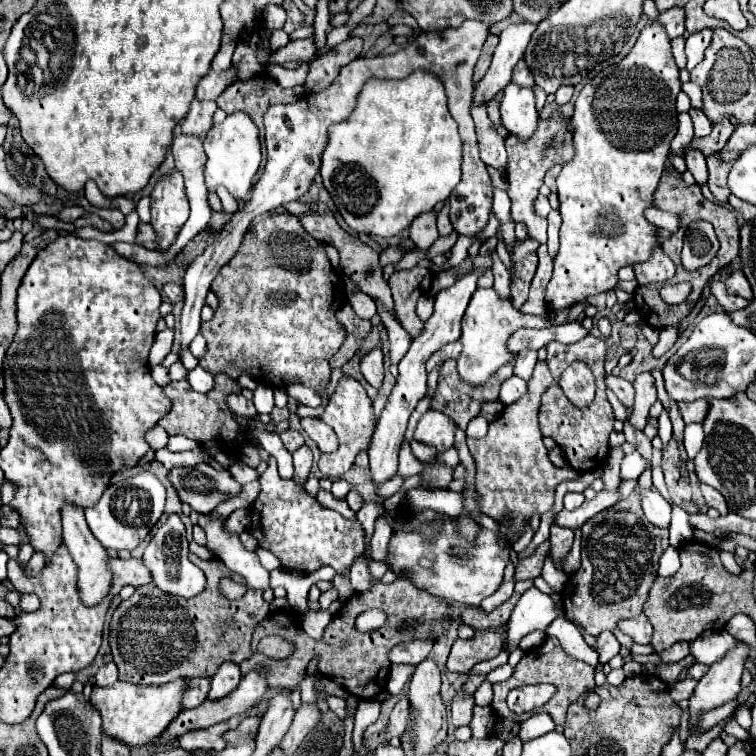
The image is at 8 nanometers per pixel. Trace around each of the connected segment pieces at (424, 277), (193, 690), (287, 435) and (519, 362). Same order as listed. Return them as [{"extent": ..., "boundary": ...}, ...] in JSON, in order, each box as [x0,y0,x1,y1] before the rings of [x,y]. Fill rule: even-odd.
[{"extent":[388,266,432,338],"boundary":[[[418,266],[410,270],[398,270],[388,278],[388,286],[396,304],[396,320],[404,324],[406,332],[410,332],[412,338],[420,336],[424,328],[424,320],[420,320],[416,314],[416,300],[430,290],[430,284],[432,272]]]},{"extent":[182,678,210,708],"boundary":[[[192,678],[192,682],[188,682],[188,690],[184,694],[182,706],[184,708],[196,708],[200,706],[210,690],[210,678]]]},{"extent":[280,428,304,452],"boundary":[[[292,428],[284,430],[284,432],[280,434],[280,438],[282,438],[284,446],[286,446],[290,452],[298,450],[298,448],[304,444],[304,438],[302,438],[302,434],[300,434],[300,432],[296,432],[296,430],[292,430]]]},{"extent":[514,348,538,382],"boundary":[[[530,348],[520,350],[518,358],[516,358],[516,364],[514,364],[514,374],[520,376],[520,378],[524,378],[528,382],[530,376],[532,376],[536,360],[538,360],[538,352],[536,350],[530,350]]]}]

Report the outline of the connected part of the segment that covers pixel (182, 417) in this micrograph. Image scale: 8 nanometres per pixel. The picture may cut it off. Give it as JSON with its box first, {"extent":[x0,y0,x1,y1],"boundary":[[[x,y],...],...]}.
{"extent":[158,374,250,458],"boundary":[[[218,374],[218,376],[214,378],[214,388],[212,388],[212,392],[208,392],[208,394],[194,392],[186,380],[172,382],[172,384],[164,386],[162,390],[164,390],[164,394],[170,398],[170,410],[162,416],[162,420],[158,420],[158,424],[168,432],[168,436],[182,434],[182,436],[186,436],[186,438],[190,438],[190,440],[196,440],[198,444],[204,444],[204,442],[208,442],[208,440],[216,440],[218,446],[220,446],[226,454],[230,454],[232,458],[238,458],[238,456],[240,456],[240,448],[250,442],[248,432],[238,426],[238,422],[232,418],[232,412],[230,412],[228,406],[226,406],[226,396],[228,396],[230,392],[240,392],[238,382],[230,380],[228,376]]]}

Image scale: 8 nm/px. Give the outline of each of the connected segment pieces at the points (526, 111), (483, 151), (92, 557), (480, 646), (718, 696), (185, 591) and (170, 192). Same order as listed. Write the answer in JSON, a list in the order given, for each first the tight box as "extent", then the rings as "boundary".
[{"extent":[500,84,538,140],"boundary":[[[516,84],[506,86],[500,102],[500,114],[502,114],[502,124],[510,134],[516,134],[524,140],[534,134],[538,122],[534,98],[536,96],[532,88],[520,88]]]},{"extent":[470,104,506,170],"boundary":[[[472,104],[470,110],[474,124],[476,124],[476,138],[478,138],[478,150],[484,164],[504,170],[506,168],[506,150],[504,150],[504,138],[494,128],[492,120],[488,118],[488,104]]]},{"extent":[62,502,112,606],"boundary":[[[64,502],[62,506],[62,532],[64,532],[64,544],[68,546],[74,562],[78,564],[78,588],[82,594],[82,602],[92,606],[96,602],[100,602],[110,588],[112,582],[112,572],[106,566],[106,548],[92,536],[86,520],[84,520],[84,510],[80,506],[74,506],[72,502]]]},{"extent":[446,624,508,674],"boundary":[[[504,624],[496,632],[476,632],[476,636],[470,640],[458,638],[452,644],[452,652],[448,656],[448,664],[446,664],[448,670],[458,674],[468,674],[474,664],[498,656],[504,648],[506,630],[508,624]]]},{"extent":[688,642,748,730],"boundary":[[[738,642],[738,646],[724,656],[724,660],[712,664],[710,670],[698,680],[696,690],[688,700],[690,702],[688,712],[692,722],[690,730],[694,730],[694,722],[702,714],[738,698],[742,690],[740,676],[744,670],[746,656],[748,656],[748,644]]]},{"extent":[144,514,206,598],"boundary":[[[170,514],[166,522],[158,528],[158,532],[154,534],[154,538],[144,550],[144,562],[152,572],[154,584],[168,594],[176,594],[182,598],[194,598],[206,588],[204,572],[188,560],[188,540],[184,532],[184,522],[180,520],[178,514]]]},{"extent":[152,168,188,250],"boundary":[[[174,168],[168,176],[160,178],[152,190],[152,220],[156,232],[160,232],[160,250],[166,250],[184,222],[188,220],[188,198],[182,174]]]}]

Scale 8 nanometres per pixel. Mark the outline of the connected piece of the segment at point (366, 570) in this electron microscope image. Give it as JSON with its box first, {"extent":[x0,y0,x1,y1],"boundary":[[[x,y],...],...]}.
{"extent":[350,556,380,592],"boundary":[[[358,556],[350,568],[350,582],[356,592],[368,592],[368,588],[380,584],[380,578],[370,574],[370,560],[366,556]]]}

